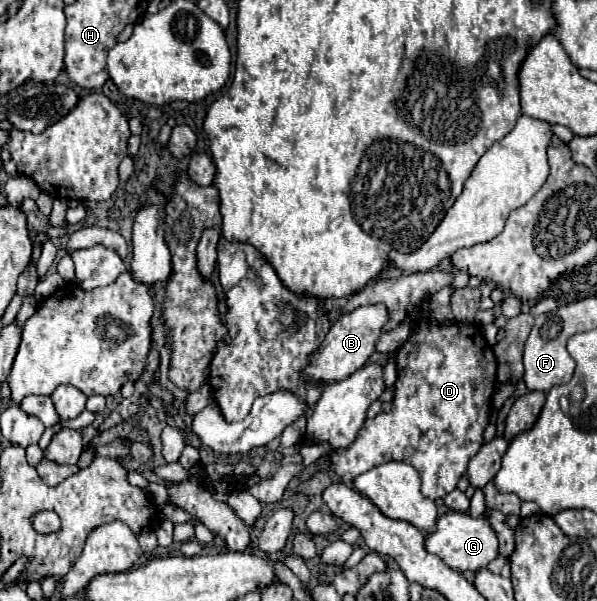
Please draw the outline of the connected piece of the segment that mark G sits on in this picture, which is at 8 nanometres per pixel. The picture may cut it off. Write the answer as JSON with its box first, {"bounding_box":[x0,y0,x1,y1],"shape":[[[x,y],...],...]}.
{"bounding_box":[425,512,499,572],"shape":[[[445,512],[437,520],[437,530],[425,538],[425,548],[431,554],[437,554],[449,568],[465,572],[485,568],[491,560],[499,556],[497,552],[497,534],[491,524],[483,518],[473,518],[467,512]]]}

